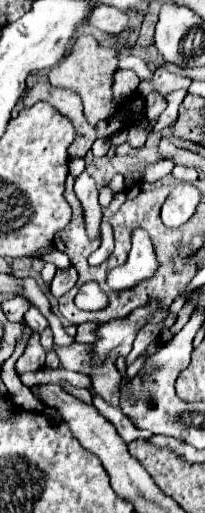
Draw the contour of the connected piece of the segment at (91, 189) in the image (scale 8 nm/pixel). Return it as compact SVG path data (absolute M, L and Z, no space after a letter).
M86 172L76 176L74 192L76 192L76 196L82 202L84 212L86 212L86 230L90 232L90 238L96 238L98 232L100 232L102 208L100 208L100 202L98 202L98 186L96 186L94 178Z

